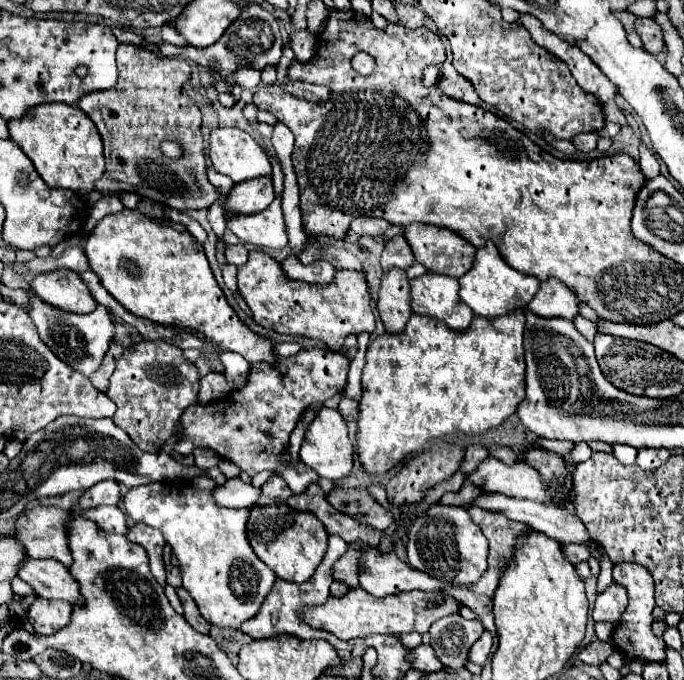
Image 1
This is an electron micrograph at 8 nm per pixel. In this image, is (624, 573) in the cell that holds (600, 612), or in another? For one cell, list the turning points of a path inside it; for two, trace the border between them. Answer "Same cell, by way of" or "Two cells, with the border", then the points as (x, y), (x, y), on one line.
Two cells, with the border (614, 581), (617, 582), (617, 584), (620, 584), (628, 594), (628, 605), (626, 605), (625, 613), (622, 613), (622, 618), (618, 625), (614, 625)

